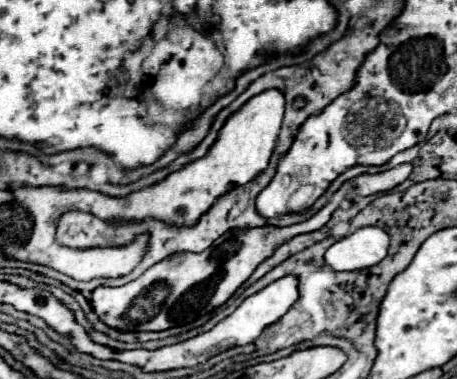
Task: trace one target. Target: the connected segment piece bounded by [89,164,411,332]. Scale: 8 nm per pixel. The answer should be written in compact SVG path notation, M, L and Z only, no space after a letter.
M401 164L393 170L379 172L379 174L361 174L355 180L345 182L311 220L305 220L301 224L287 226L287 228L253 228L253 230L243 230L243 232L231 230L223 234L221 238L217 238L213 246L201 254L177 252L165 258L163 262L151 266L143 276L139 276L137 280L125 286L119 286L119 288L99 286L91 294L89 302L103 324L121 332L161 332L173 326L189 324L195 318L203 316L203 310L209 314L221 304L225 304L235 294L235 290L253 274L253 270L277 250L277 244L283 244L285 240L291 240L293 236L323 228L343 200L353 200L355 196L373 196L373 194L389 192L397 184L405 182L409 174L411 174L411 164Z

